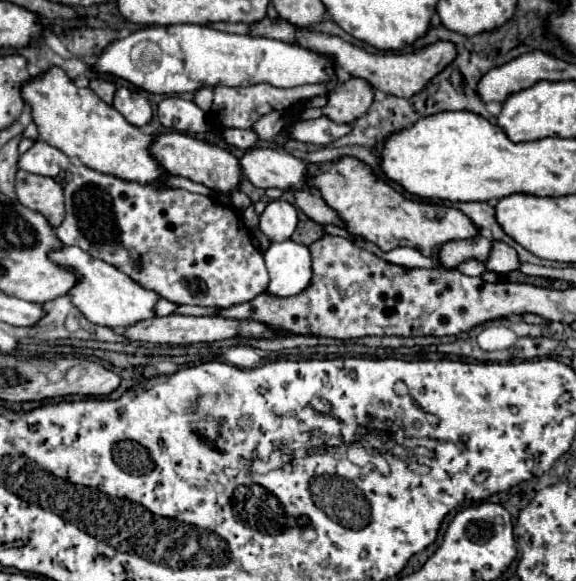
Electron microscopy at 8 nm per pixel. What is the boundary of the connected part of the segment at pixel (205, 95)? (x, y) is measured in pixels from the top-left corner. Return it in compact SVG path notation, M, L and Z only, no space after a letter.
M201 87L199 91L195 91L195 99L193 99L203 111L211 109L213 103L213 89L211 87Z

